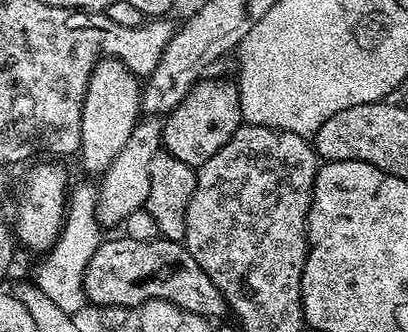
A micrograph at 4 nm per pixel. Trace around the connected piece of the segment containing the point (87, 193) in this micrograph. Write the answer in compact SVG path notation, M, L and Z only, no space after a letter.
M77 184L68 189L67 207L65 210L65 224L61 228L59 238L40 257L41 260L34 270L32 279L59 306L59 310L70 314L77 314L81 307L86 307L85 291L83 290L83 274L87 270L87 262L91 262L91 254L101 244L103 229L97 223L97 194L92 187Z

